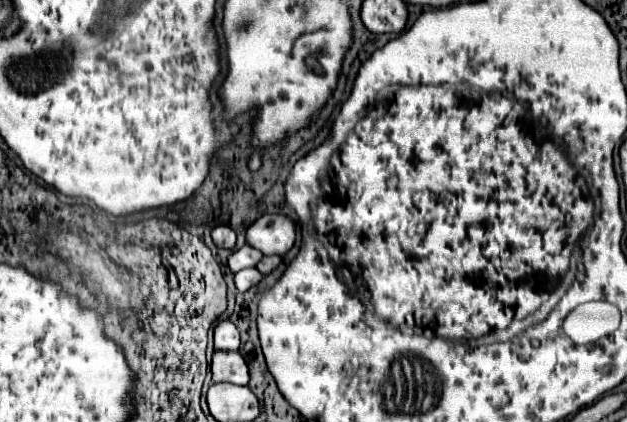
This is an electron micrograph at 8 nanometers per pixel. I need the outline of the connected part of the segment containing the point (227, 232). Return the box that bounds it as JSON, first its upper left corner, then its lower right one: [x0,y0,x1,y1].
[211,225,235,249]

